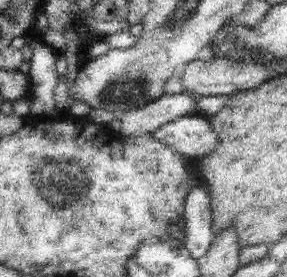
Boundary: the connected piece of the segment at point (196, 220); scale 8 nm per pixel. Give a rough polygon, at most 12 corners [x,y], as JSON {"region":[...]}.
{"region":[[202,184],[184,203],[185,247],[197,260],[210,248],[212,209]]}

